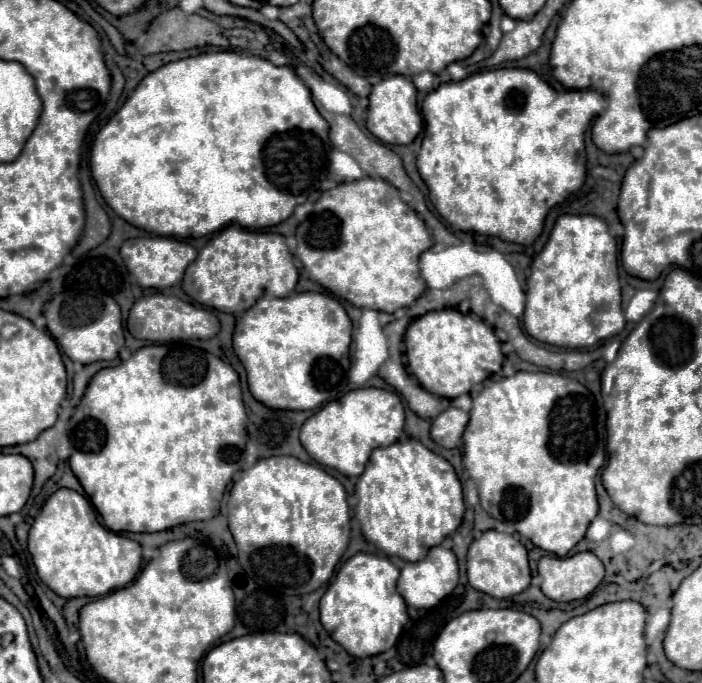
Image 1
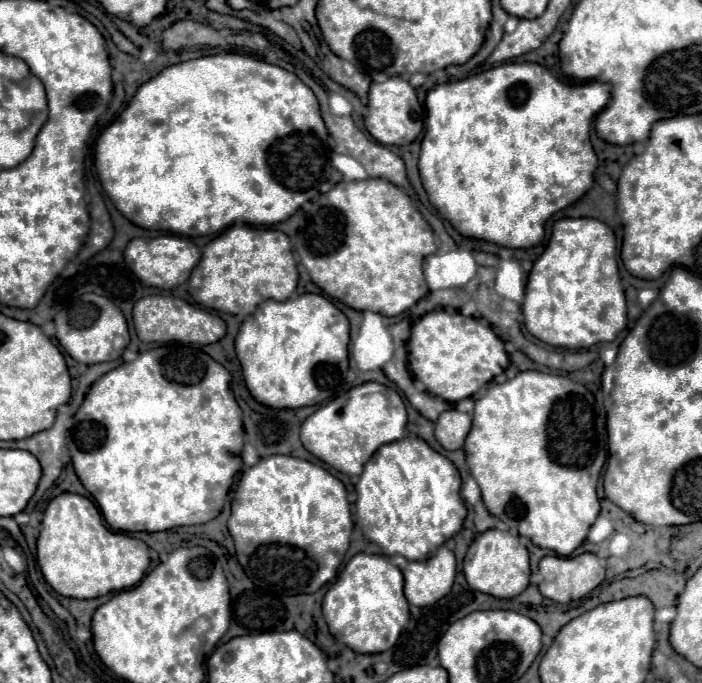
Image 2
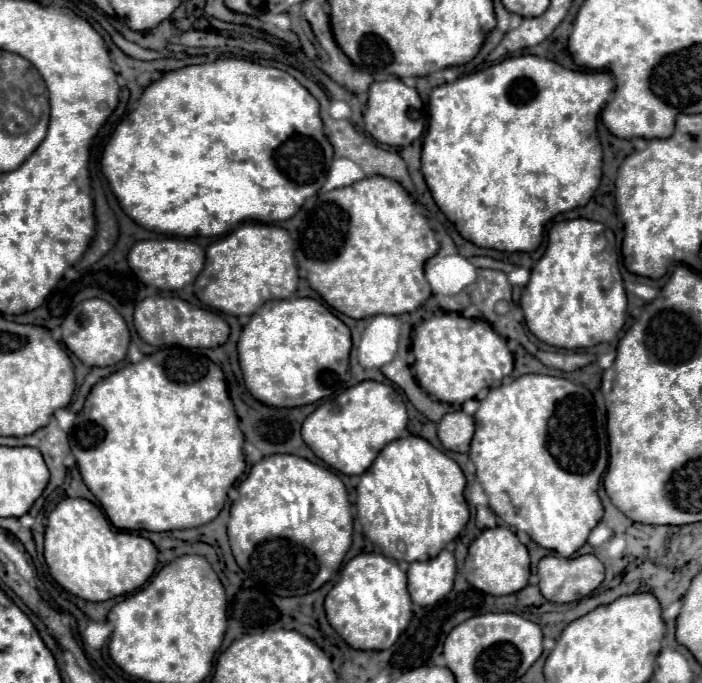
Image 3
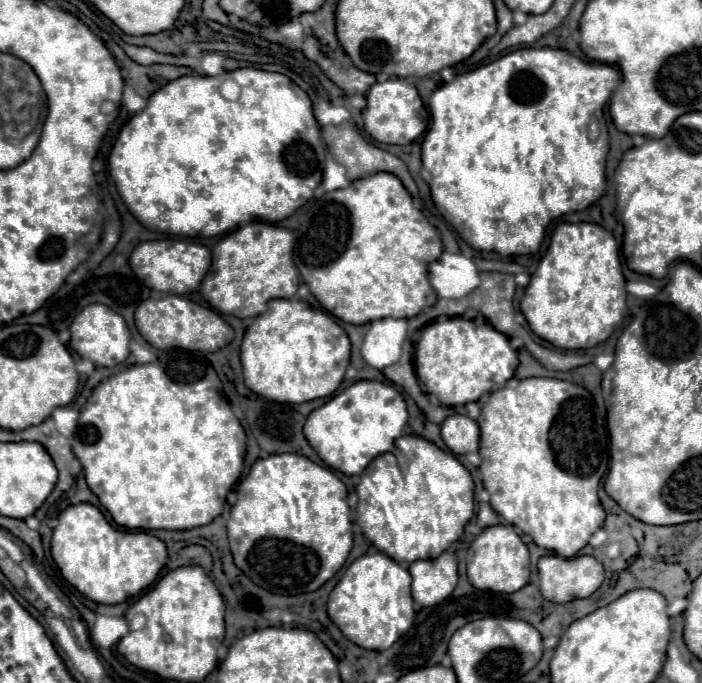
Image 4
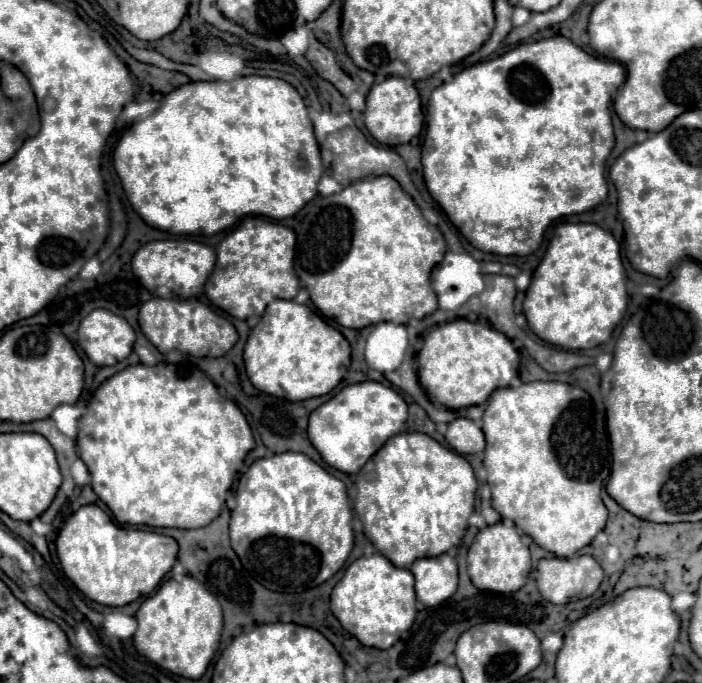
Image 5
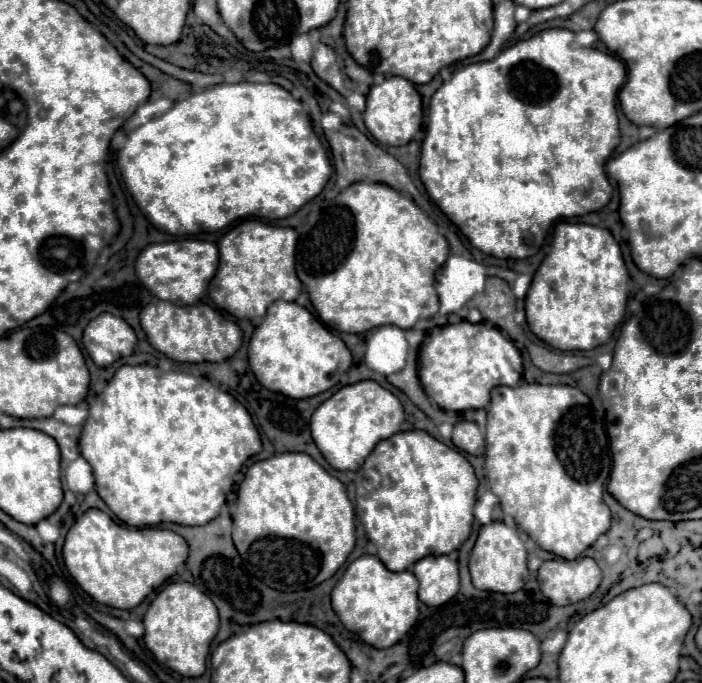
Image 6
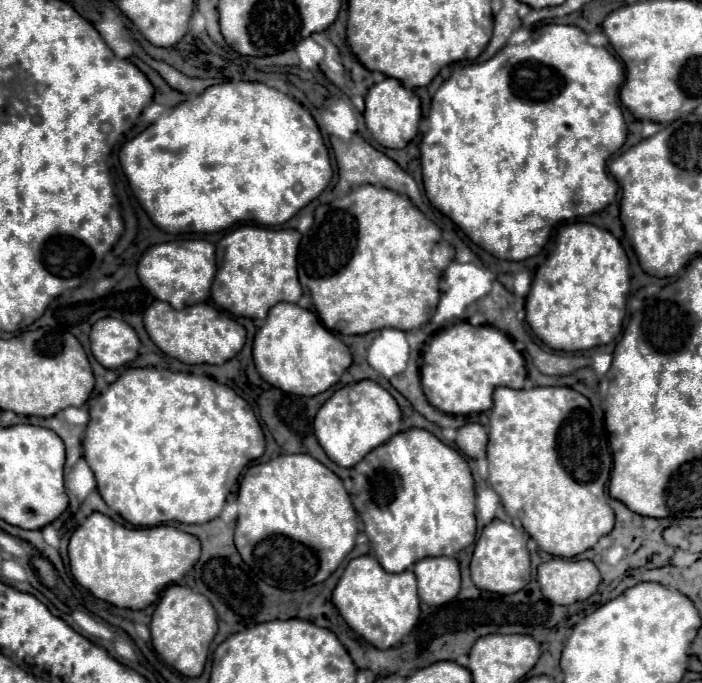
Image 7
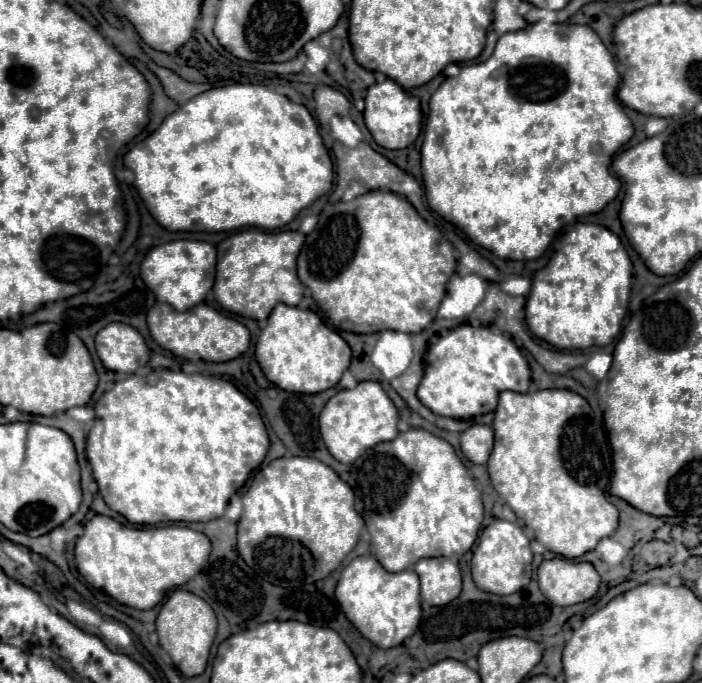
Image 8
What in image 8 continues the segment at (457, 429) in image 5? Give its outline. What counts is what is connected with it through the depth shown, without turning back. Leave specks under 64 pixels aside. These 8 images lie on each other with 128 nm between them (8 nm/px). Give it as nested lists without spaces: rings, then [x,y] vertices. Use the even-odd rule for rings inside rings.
[[[474,424],[468,430],[464,430],[460,436],[460,450],[474,464],[488,462],[492,444],[494,444],[494,432],[490,426],[484,424]]]

